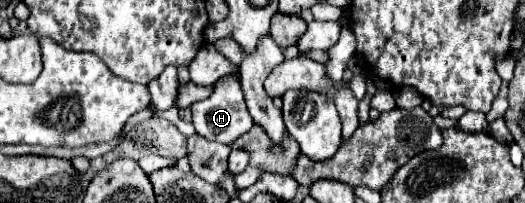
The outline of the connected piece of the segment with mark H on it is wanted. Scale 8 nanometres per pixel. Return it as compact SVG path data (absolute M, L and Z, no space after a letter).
M224 76L216 82L212 96L208 96L206 100L200 100L196 104L192 104L192 116L194 116L194 128L200 136L204 136L206 140L216 140L220 144L232 144L236 138L240 138L242 134L246 134L254 124L252 118L246 110L244 104L244 96L240 90L240 82L236 76Z

